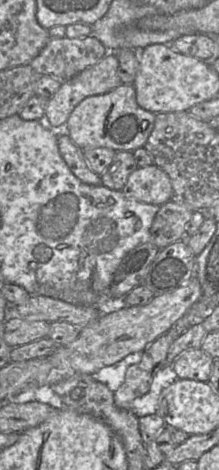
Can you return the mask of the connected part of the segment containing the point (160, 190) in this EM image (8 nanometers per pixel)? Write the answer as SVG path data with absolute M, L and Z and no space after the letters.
M152 164L132 172L122 192L138 201L161 206L172 199L173 187L168 174Z

